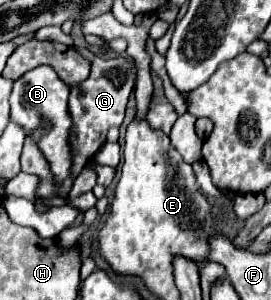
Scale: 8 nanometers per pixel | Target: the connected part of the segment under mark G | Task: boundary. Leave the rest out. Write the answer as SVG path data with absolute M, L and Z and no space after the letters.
M75 47L89 63L91 63L91 73L85 81L69 87L69 115L73 119L71 127L71 177L75 179L87 161L95 157L95 153L103 147L107 139L109 127L119 127L125 117L125 105L127 99L135 87L137 79L137 69L133 63L129 63L125 57L113 57L113 59L101 59L99 55L91 53L85 47Z

